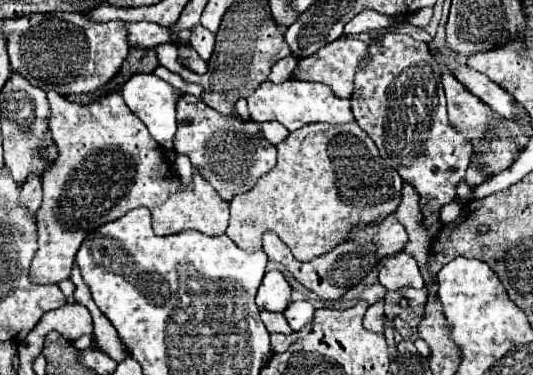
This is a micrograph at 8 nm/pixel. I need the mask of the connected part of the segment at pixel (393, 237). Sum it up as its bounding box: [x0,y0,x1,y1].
[262,212,408,300]

